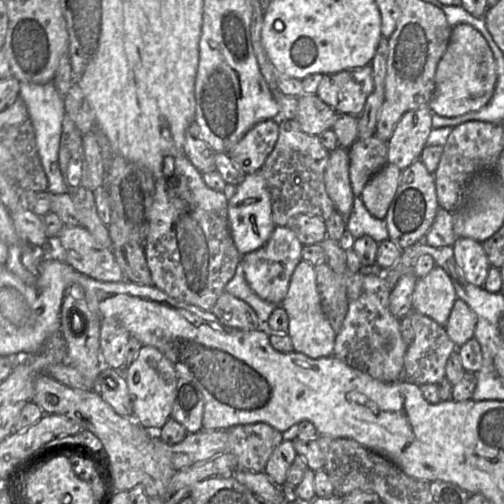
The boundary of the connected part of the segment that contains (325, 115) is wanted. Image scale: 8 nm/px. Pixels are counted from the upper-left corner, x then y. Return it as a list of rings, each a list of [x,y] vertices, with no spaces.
[[[302,94],[298,97],[295,120],[303,132],[319,136],[332,129],[337,117],[338,113],[316,94]]]

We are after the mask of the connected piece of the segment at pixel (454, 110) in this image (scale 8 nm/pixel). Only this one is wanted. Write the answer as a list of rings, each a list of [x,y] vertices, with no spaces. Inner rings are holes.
[[[457,24],[452,27],[449,44],[437,65],[434,94],[428,107],[442,117],[478,111],[491,100],[496,82],[496,64],[487,41],[470,24]]]

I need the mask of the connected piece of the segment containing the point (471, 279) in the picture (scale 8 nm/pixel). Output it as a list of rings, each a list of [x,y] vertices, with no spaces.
[[[457,238],[452,247],[455,260],[467,282],[484,287],[491,265],[483,243],[470,238]]]

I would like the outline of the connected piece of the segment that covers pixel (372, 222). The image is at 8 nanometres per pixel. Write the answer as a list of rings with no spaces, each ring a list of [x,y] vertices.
[[[360,196],[354,198],[352,211],[346,220],[346,229],[355,239],[363,235],[372,237],[377,243],[389,239],[386,220],[371,215]]]

